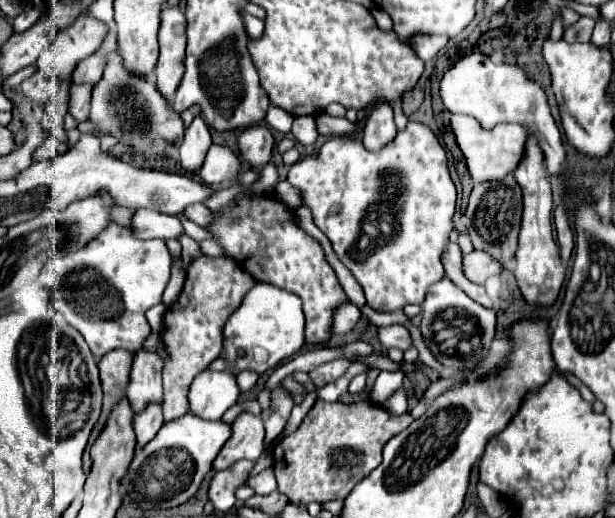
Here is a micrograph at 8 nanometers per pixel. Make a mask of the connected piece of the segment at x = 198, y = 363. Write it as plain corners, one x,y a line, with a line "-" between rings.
199,256
191,262
183,292
167,308
163,318
165,330
161,338
171,356
163,366
163,416
167,422
187,414
187,388
193,378
221,354
221,330
227,318
241,306
251,286
255,286
255,282
225,256

